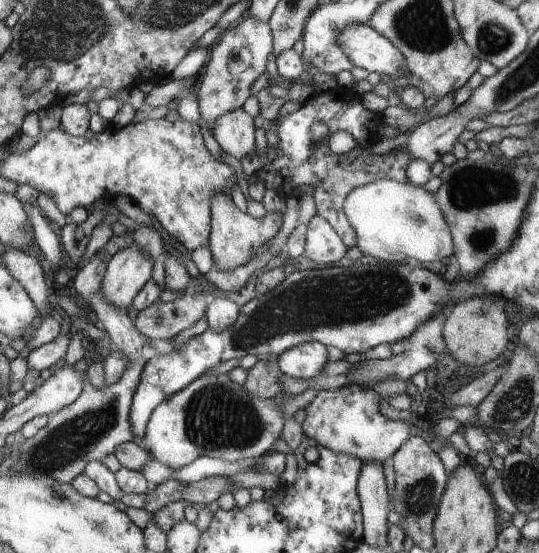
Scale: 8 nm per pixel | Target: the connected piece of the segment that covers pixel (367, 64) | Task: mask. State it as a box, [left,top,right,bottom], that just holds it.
[337,25,405,77]

